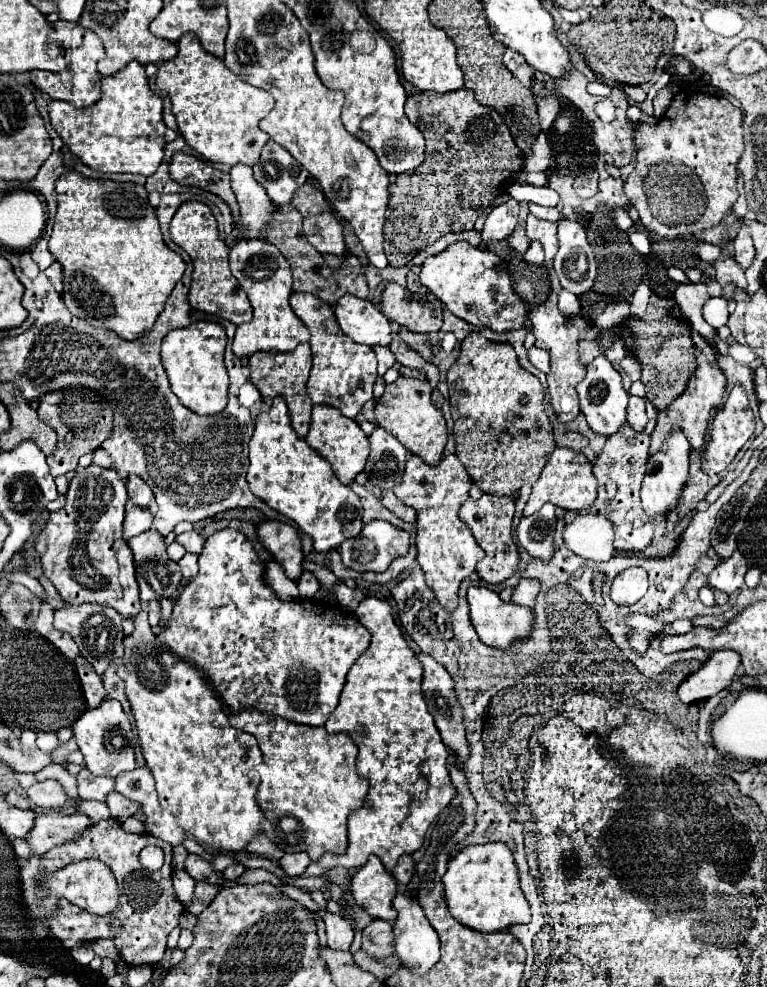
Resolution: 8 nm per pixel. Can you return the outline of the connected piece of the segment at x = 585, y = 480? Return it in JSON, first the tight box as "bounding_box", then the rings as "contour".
{"bounding_box":[524,447,596,515],"contour":[[[556,447],[554,453],[550,453],[550,457],[546,459],[540,479],[532,487],[524,515],[534,515],[544,503],[552,503],[562,509],[580,511],[580,509],[590,507],[594,499],[596,499],[596,477],[592,475],[592,465],[584,457],[584,453],[578,453],[566,447]]]}

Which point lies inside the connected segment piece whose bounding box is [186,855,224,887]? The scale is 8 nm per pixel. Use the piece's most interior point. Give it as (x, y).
(201, 870)

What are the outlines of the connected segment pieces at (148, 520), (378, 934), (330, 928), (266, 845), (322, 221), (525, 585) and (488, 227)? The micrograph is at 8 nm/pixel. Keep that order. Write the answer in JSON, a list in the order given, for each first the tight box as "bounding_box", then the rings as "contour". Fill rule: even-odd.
[{"bounding_box":[124,501,152,539],"contour":[[[132,501],[126,503],[126,519],[124,519],[124,539],[132,539],[134,535],[140,535],[152,527],[152,513],[148,509],[142,509],[134,505]]]},{"bounding_box":[362,919,394,957],"contour":[[[374,919],[362,931],[362,949],[372,957],[388,957],[394,953],[394,933],[392,925],[382,919]]]},{"bounding_box":[324,913,354,951],"contour":[[[326,913],[324,917],[326,923],[326,935],[328,935],[328,947],[336,949],[336,951],[348,951],[354,939],[354,931],[352,925],[342,919],[340,915],[334,913]]]},{"bounding_box":[246,835,284,861],"contour":[[[258,835],[254,841],[250,841],[250,845],[246,845],[246,851],[274,859],[274,861],[278,861],[278,857],[284,855],[284,851],[278,849],[266,835]]]},{"bounding_box":[304,213,346,255],"contour":[[[320,213],[320,215],[306,217],[304,219],[304,233],[306,233],[308,241],[320,253],[332,253],[332,255],[346,253],[342,225],[334,213]]]},{"bounding_box":[512,579,540,607],"contour":[[[520,579],[520,583],[516,585],[516,589],[512,593],[512,603],[532,607],[538,591],[540,591],[540,583],[536,579]]]},{"bounding_box":[482,199,518,241],"contour":[[[508,199],[506,203],[494,207],[484,221],[482,239],[488,241],[502,241],[506,239],[518,223],[518,201]]]}]

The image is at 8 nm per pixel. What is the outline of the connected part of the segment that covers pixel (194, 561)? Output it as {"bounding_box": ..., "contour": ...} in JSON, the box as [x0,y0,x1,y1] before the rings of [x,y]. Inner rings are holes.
{"bounding_box":[178,553,199,580],"contour":[[[186,553],[180,561],[178,561],[180,569],[182,569],[182,575],[184,579],[191,580],[192,577],[198,575],[199,566],[198,566],[198,557],[192,555],[192,553]]]}

